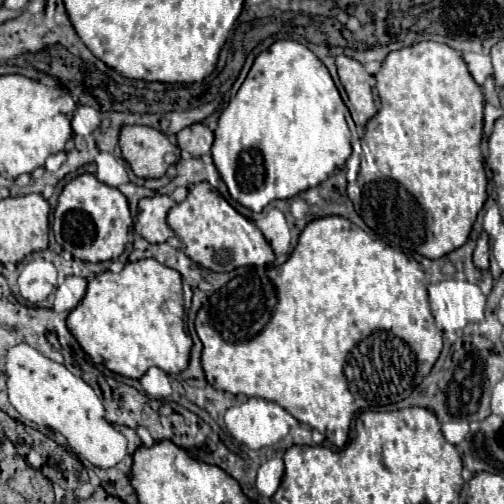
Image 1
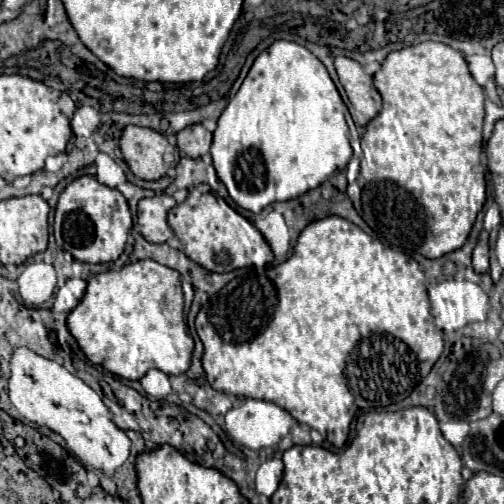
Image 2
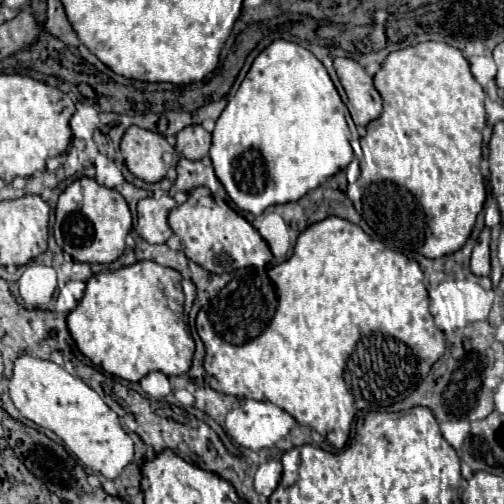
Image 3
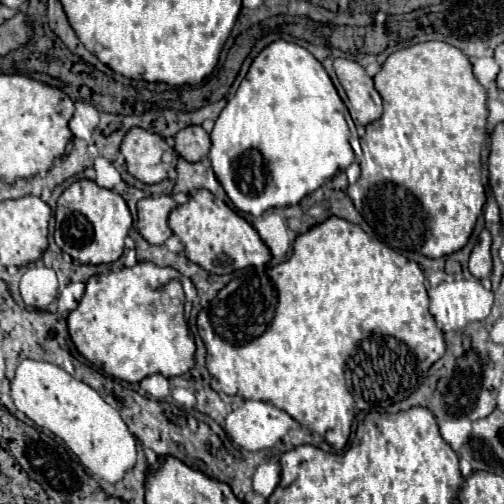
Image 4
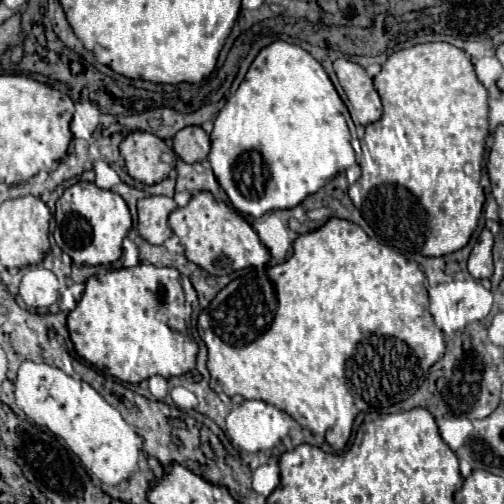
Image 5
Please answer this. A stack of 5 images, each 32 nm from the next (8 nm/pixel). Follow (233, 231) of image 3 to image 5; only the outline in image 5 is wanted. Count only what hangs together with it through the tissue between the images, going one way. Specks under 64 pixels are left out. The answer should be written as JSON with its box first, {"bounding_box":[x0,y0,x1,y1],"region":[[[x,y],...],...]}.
{"bounding_box":[168,192,270,276],"region":[[[198,192],[184,208],[176,208],[168,224],[172,232],[180,238],[186,258],[210,272],[212,276],[232,274],[244,268],[260,268],[266,266],[270,260],[268,248],[260,242],[258,234],[242,218],[242,214],[234,214],[234,210],[228,208],[224,202],[214,200],[210,192]]]}

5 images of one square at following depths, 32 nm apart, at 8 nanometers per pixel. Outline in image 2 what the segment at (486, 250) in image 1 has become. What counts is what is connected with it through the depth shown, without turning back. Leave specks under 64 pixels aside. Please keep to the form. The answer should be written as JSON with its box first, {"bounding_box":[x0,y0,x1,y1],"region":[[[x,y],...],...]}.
{"bounding_box":[472,230,490,274],"region":[[[482,230],[480,232],[480,238],[478,238],[478,244],[472,252],[472,268],[474,272],[478,274],[488,274],[490,272],[490,264],[488,264],[488,232]]]}

